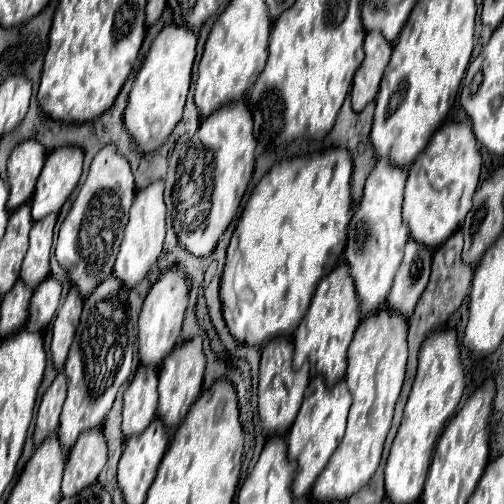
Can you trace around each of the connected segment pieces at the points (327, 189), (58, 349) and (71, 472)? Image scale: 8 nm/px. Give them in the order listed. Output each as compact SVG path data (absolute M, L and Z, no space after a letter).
M343 148L281 160L253 190L227 250L227 268L231 266L231 272L223 278L225 284L221 284L223 318L241 344L263 346L271 338L297 330L319 280L335 268L345 248L347 226L353 216L351 166L351 156Z
M73 286L69 296L65 298L63 306L59 308L57 320L53 324L53 342L51 342L51 352L53 352L53 364L57 370L63 370L77 324L81 320L81 310L83 310L83 298L79 296L77 288Z
M93 428L89 432L83 432L73 446L67 466L65 466L65 476L63 476L63 496L75 496L83 488L91 486L99 472L103 470L107 462L107 444L103 438L101 428Z

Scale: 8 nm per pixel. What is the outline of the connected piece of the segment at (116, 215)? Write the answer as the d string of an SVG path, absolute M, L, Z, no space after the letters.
M113 144L99 150L89 168L89 176L81 186L73 208L61 224L55 258L65 268L69 280L79 288L81 296L89 296L101 280L113 274L113 264L117 258L117 248L125 224L129 222L129 208L135 196L135 180L129 162L117 152Z

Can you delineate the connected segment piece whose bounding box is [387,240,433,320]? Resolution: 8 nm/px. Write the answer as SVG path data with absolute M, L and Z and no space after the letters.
M409 240L405 246L405 258L401 268L397 270L391 294L387 298L387 306L409 320L413 316L413 308L417 306L417 300L421 298L431 272L431 258L433 250L417 244L415 240Z

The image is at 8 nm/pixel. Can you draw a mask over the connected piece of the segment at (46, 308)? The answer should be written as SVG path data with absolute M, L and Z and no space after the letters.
M49 276L33 292L33 300L29 304L27 328L31 332L43 332L49 326L49 322L53 320L59 300L61 300L61 284L53 276Z

